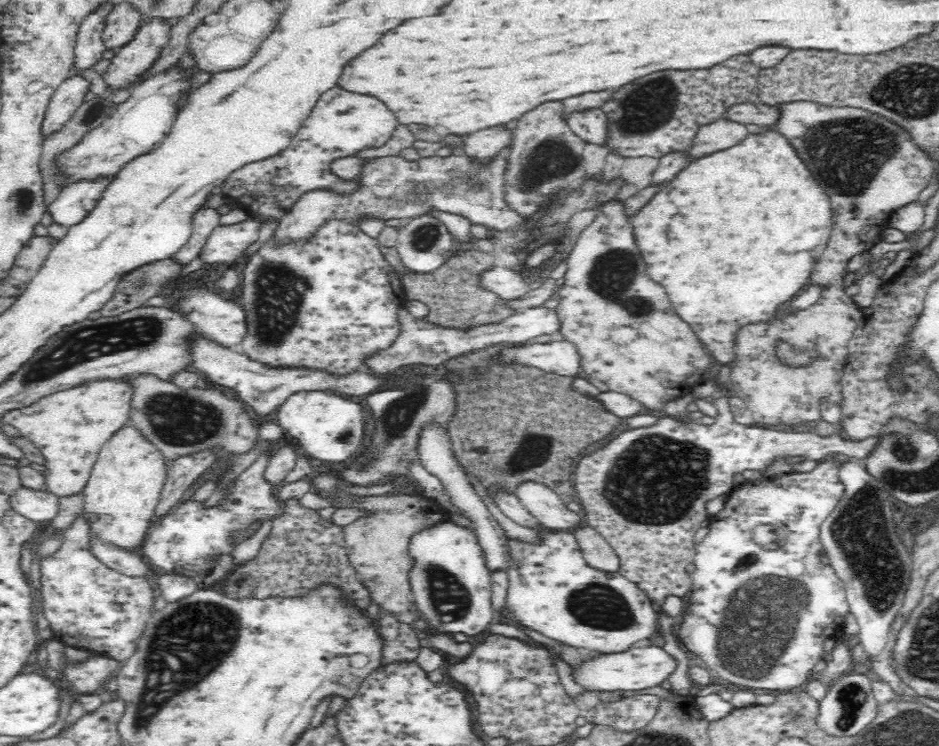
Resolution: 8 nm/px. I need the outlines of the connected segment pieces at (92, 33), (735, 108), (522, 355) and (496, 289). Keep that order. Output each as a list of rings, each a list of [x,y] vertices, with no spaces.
[[[106,2],[96,12],[89,14],[79,26],[74,49],[71,69],[73,74],[80,75],[90,70],[98,60],[102,60],[102,53],[106,50],[102,38],[105,18],[113,2]]]
[[[750,102],[734,104],[727,113],[728,120],[741,124],[758,125],[767,129],[770,125],[777,125],[781,118],[780,106],[768,104],[751,104]]]
[[[564,337],[544,344],[524,343],[524,346],[508,349],[507,356],[511,356],[513,361],[539,368],[547,373],[574,378],[582,375],[582,357],[578,353],[578,347]]]
[[[492,266],[482,272],[480,286],[511,303],[525,297],[531,288],[520,272],[500,266]]]

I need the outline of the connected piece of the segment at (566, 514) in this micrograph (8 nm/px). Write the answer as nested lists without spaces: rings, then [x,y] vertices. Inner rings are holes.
[[[522,482],[516,488],[515,495],[526,510],[540,521],[543,529],[573,532],[585,524],[584,515],[566,507],[566,502],[551,487],[537,482]]]

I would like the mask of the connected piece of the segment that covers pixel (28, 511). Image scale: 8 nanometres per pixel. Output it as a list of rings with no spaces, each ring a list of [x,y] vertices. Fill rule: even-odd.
[[[23,486],[10,495],[12,508],[40,526],[58,516],[60,510],[59,496],[50,491],[40,492]]]

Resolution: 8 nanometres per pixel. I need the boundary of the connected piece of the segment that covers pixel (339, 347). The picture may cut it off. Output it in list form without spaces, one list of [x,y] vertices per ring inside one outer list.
[[[327,218],[310,238],[300,238],[300,240],[288,240],[288,242],[279,242],[271,234],[268,242],[262,243],[253,253],[248,256],[243,254],[239,263],[244,265],[242,270],[242,294],[238,298],[232,298],[238,306],[244,310],[245,335],[242,342],[238,345],[237,351],[242,352],[252,362],[257,362],[265,368],[304,368],[305,370],[319,370],[325,372],[330,377],[348,377],[348,374],[360,372],[365,368],[364,362],[379,353],[380,350],[386,350],[388,346],[394,344],[401,330],[399,321],[399,310],[407,301],[404,289],[401,287],[399,276],[393,269],[393,266],[384,259],[380,242],[365,234],[354,222],[346,219]]]

